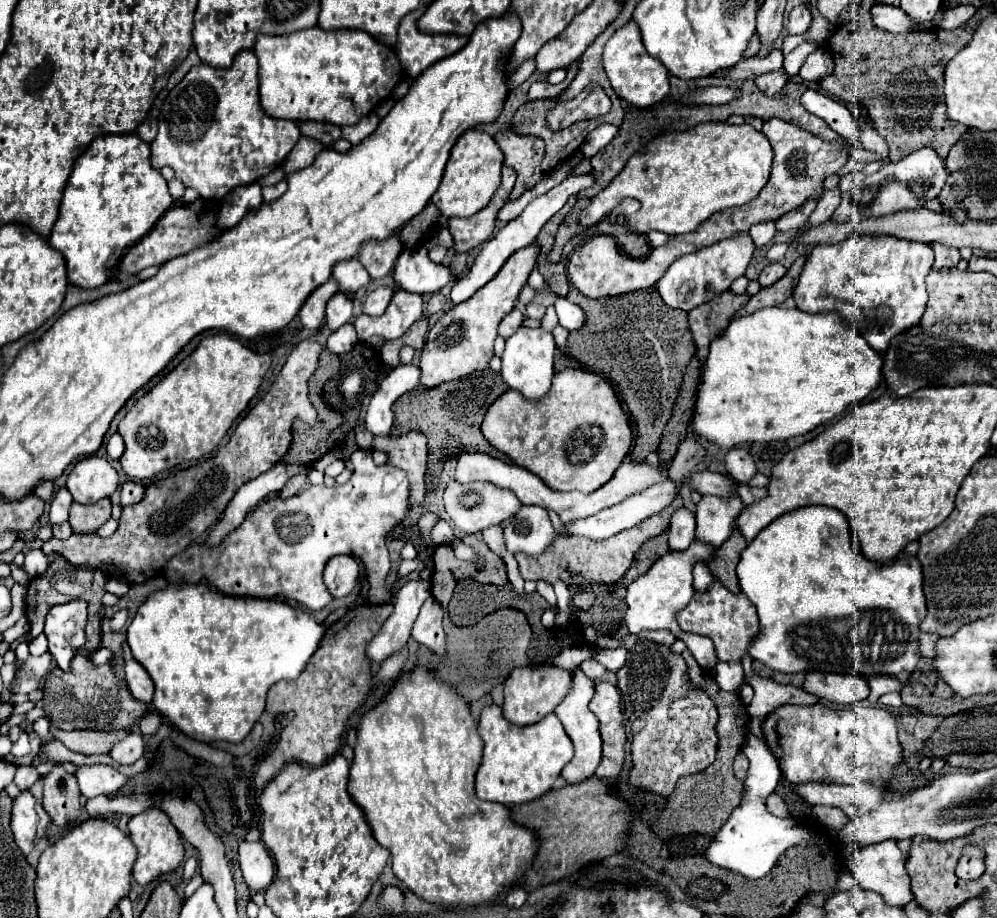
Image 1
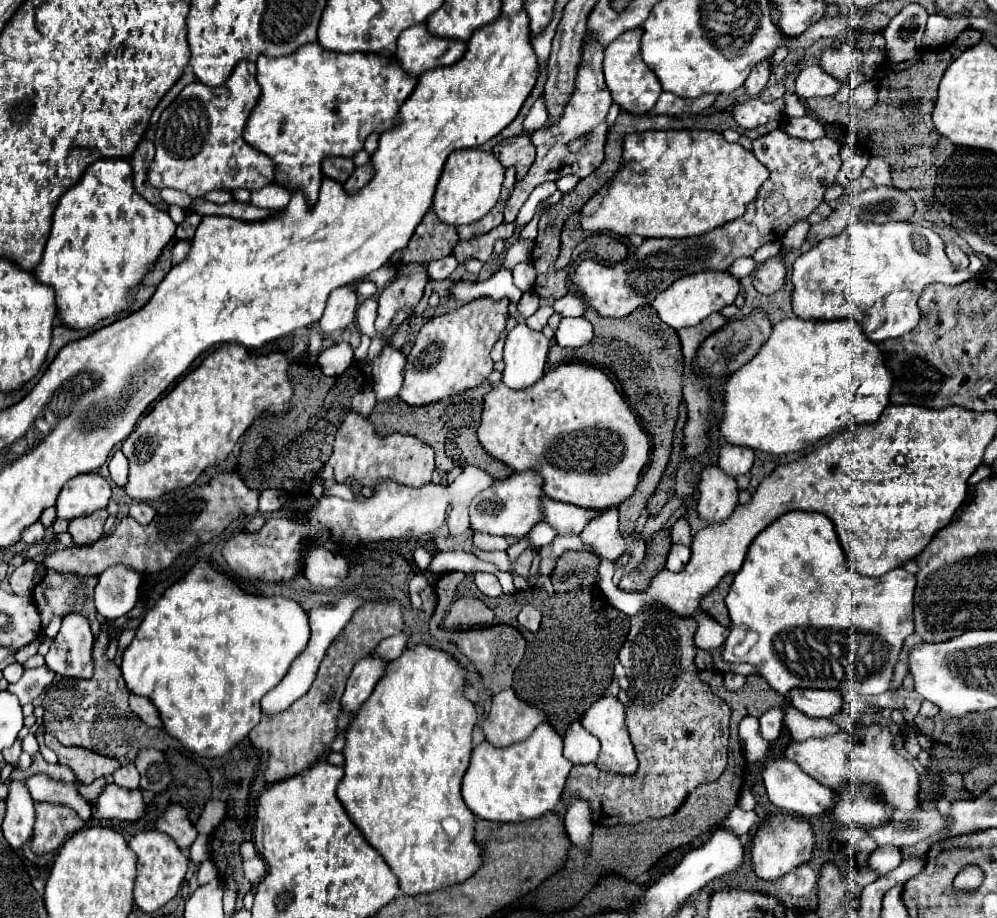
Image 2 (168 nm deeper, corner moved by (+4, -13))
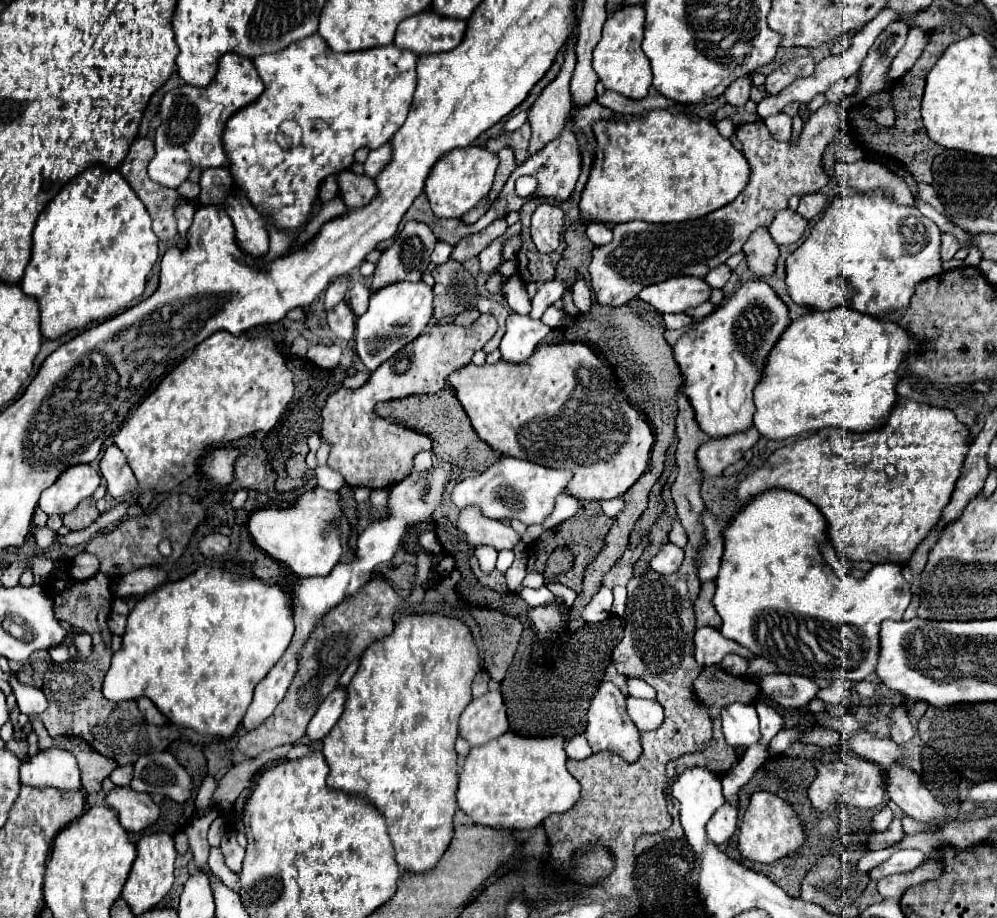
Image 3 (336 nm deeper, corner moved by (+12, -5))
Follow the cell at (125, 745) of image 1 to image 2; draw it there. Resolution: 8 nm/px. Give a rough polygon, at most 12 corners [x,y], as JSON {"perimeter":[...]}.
{"perimeter":[[134,764],[122,766],[114,774],[114,784],[120,788],[138,788]]}

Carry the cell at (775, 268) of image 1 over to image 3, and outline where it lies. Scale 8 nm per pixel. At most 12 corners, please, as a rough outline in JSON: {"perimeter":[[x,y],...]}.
{"perimeter":[[760,228],[744,244],[756,278],[776,272],[780,250]]}

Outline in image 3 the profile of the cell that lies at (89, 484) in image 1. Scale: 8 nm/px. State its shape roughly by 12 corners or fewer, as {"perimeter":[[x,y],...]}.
{"perimeter":[[90,464],[64,470],[38,506],[68,514],[100,486]]}

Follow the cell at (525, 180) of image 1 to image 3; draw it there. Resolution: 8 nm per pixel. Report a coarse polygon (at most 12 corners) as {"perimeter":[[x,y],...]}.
{"perimeter":[[530,124],[488,140],[490,152],[512,148],[516,162],[528,158]]}

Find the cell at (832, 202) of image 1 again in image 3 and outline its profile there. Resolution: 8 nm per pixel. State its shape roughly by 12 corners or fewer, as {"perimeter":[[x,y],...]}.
{"perimeter":[[826,194],[800,198],[798,214],[806,220],[818,216],[830,202]]}

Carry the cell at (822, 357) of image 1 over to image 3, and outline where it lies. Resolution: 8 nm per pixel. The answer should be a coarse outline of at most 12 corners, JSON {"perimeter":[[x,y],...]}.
{"perimeter":[[844,306],[792,320],[754,390],[770,440],[866,432],[914,340]]}

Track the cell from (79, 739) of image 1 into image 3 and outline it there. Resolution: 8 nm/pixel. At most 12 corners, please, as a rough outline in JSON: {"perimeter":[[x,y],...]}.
{"perimeter":[[40,720],[34,732],[40,748],[60,746],[76,758],[82,786],[88,794],[118,766],[112,758],[92,750],[82,738],[52,738]]}

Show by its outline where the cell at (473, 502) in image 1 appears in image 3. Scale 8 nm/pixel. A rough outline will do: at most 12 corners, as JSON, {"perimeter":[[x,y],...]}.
{"perimeter":[[502,456],[458,482],[458,508],[544,522],[570,470]]}

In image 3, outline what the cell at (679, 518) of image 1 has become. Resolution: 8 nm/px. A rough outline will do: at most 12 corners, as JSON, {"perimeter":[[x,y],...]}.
{"perimeter":[[672,542],[650,560],[650,568],[672,574],[684,560],[684,550]]}

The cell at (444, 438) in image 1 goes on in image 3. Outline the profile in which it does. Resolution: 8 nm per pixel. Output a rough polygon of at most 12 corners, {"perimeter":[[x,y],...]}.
{"perimeter":[[454,390],[380,402],[380,418],[432,440],[454,466],[484,472],[500,458]]}

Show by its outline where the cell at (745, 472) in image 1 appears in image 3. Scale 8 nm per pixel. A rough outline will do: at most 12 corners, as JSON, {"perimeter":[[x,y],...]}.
{"perimeter":[[742,284],[674,346],[700,428],[752,428],[752,390],[788,322]]}

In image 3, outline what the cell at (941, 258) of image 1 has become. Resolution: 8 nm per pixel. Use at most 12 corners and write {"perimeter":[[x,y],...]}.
{"perimeter":[[942,236],[942,258],[952,260],[960,250],[958,240]]}

